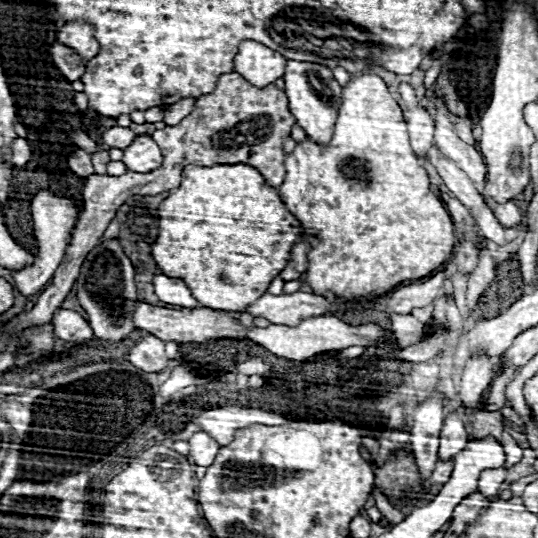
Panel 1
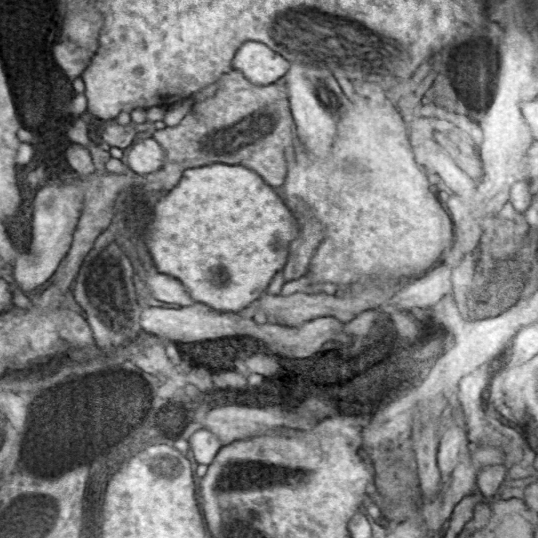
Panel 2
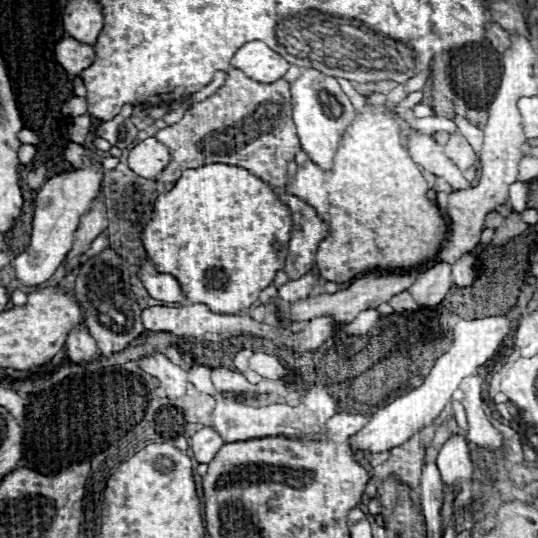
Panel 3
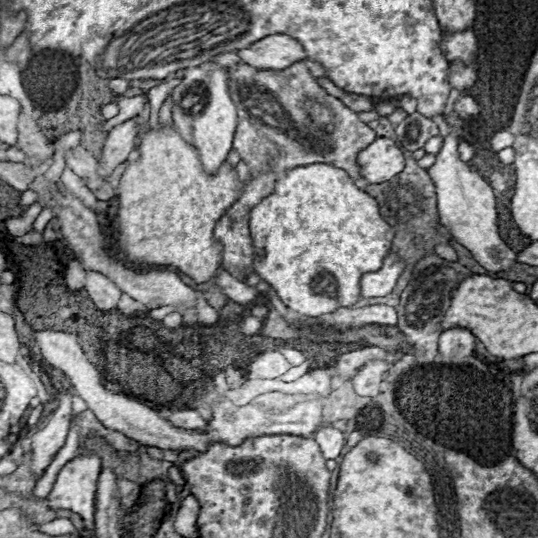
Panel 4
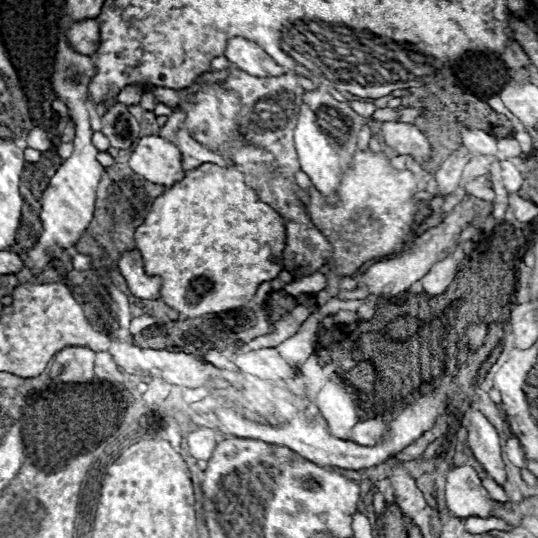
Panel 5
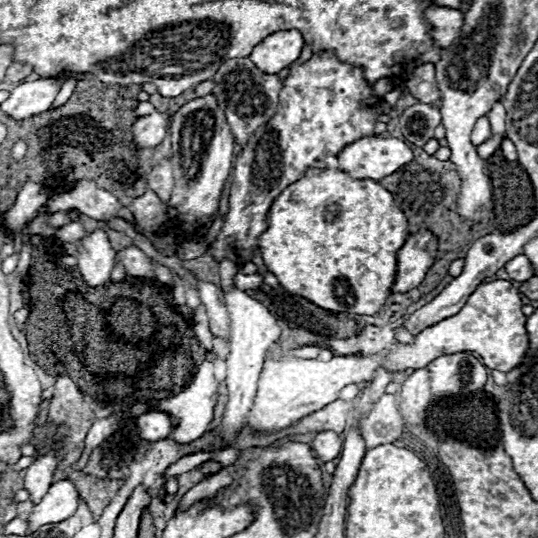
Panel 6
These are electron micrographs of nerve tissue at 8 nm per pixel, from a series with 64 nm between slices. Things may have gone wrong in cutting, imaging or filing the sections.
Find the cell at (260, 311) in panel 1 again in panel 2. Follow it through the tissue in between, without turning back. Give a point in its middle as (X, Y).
(295, 311)

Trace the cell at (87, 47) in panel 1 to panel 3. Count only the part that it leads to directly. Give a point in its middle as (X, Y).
(83, 18)

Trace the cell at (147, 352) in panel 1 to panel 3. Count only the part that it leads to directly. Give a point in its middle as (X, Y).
(174, 380)

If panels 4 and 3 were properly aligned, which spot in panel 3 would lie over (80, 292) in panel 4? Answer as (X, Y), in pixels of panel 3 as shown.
(458, 282)

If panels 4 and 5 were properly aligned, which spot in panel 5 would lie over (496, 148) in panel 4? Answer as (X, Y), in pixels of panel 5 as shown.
(39, 146)

